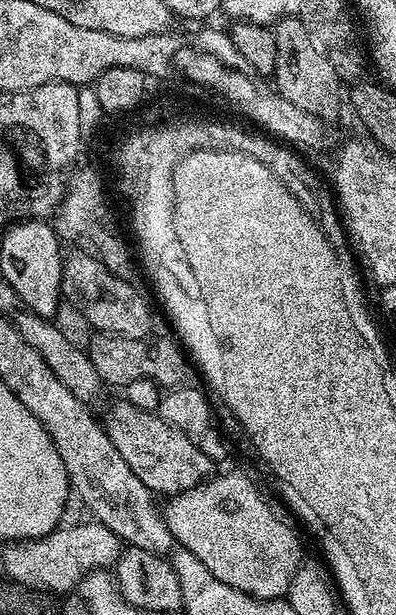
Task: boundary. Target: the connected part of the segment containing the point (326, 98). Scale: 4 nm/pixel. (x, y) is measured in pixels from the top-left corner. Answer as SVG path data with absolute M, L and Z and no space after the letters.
M287 17L273 24L276 37L276 65L272 76L273 86L283 99L292 101L296 109L304 109L317 119L331 121L338 115L342 103L344 107L344 83L339 79L336 69L332 69L332 61L324 57L324 53L308 37L308 29L304 29L301 18Z

